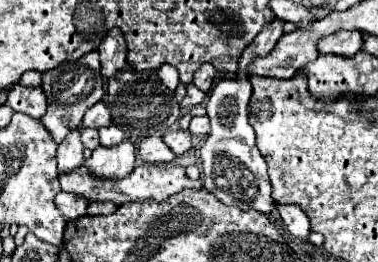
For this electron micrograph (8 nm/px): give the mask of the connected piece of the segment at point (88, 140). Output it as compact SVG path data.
M81 128L81 140L83 140L83 146L89 148L89 150L95 150L99 146L99 136L97 136L97 130L93 128Z

